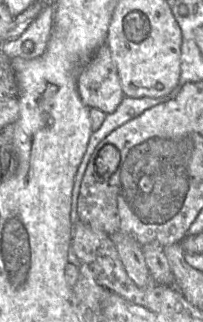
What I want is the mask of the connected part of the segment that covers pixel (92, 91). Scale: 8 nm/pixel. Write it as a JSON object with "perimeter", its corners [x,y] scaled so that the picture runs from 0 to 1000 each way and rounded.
{"perimeter":[[[517,134],[463,165],[399,217],[379,252],[384,289],[438,335],[478,335],[517,354],[571,345],[616,301],[557,189]]]}

